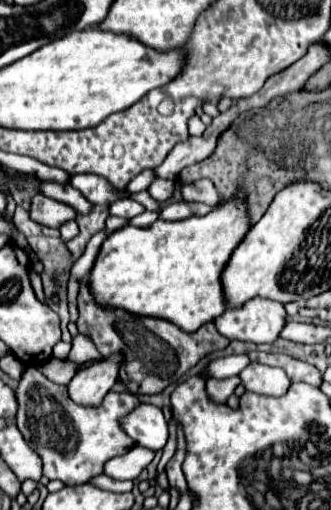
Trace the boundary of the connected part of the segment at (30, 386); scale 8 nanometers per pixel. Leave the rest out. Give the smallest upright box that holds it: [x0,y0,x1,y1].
[16,368,140,486]

